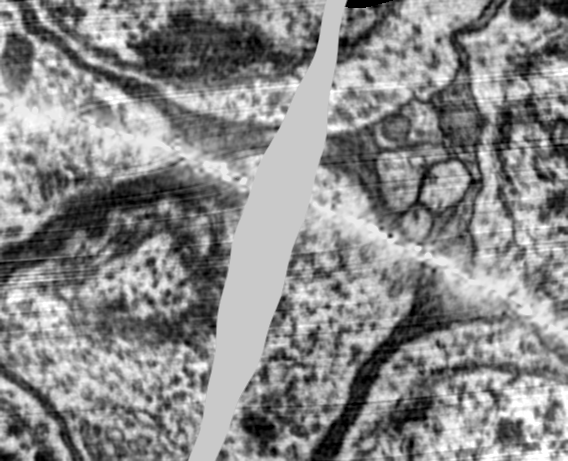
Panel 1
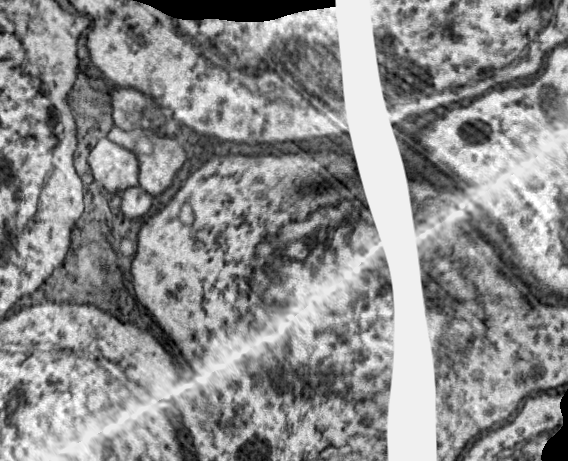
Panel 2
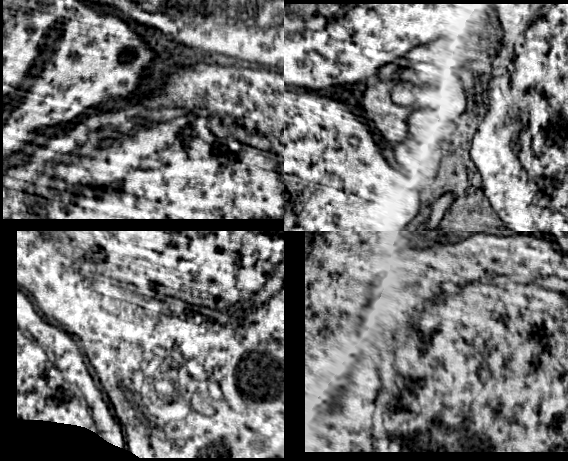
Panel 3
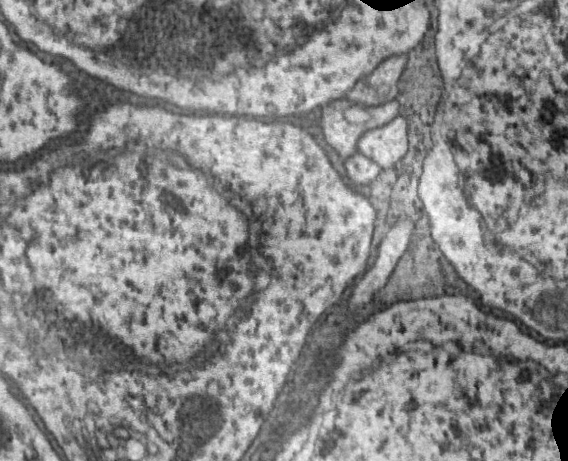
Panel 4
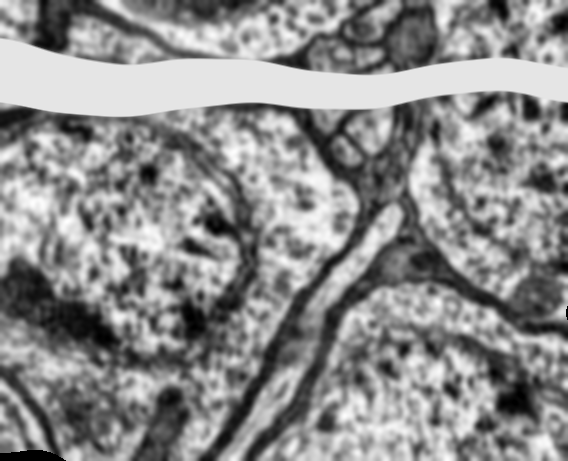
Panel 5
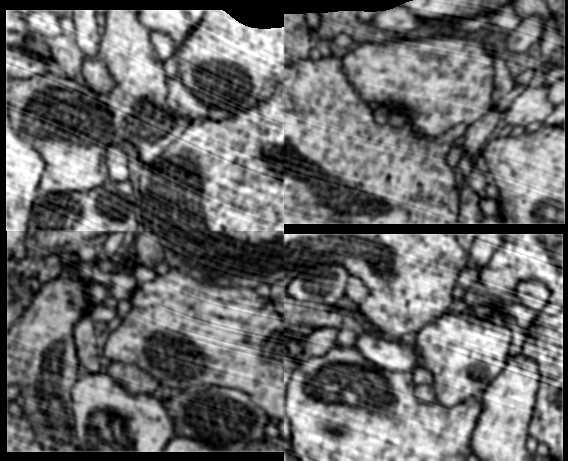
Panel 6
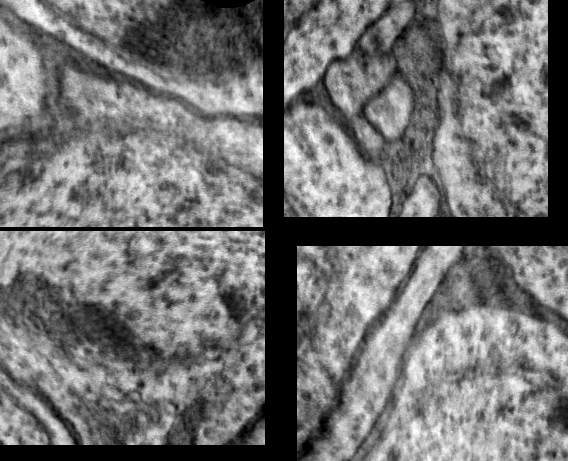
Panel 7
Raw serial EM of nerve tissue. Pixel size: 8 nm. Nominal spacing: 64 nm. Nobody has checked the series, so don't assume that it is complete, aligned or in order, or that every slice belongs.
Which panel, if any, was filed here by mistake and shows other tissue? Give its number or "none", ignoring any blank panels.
6

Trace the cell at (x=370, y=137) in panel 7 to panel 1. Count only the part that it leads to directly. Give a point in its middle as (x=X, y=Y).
(x=418, y=221)

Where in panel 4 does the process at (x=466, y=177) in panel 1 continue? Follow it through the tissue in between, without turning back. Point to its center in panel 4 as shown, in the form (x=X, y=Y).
(x=386, y=145)

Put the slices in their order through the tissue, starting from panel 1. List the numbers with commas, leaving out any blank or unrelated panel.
1, 2, 3, 4, 5, 7

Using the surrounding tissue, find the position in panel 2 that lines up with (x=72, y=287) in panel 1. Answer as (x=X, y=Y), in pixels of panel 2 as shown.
(x=435, y=322)

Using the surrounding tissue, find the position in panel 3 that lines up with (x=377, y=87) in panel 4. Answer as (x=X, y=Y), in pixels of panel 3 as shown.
(x=427, y=63)

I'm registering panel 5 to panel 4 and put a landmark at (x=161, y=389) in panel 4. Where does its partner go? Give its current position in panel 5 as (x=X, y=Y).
(x=138, y=369)

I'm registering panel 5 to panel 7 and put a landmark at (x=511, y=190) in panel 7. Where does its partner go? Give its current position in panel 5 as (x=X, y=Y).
(x=483, y=211)

